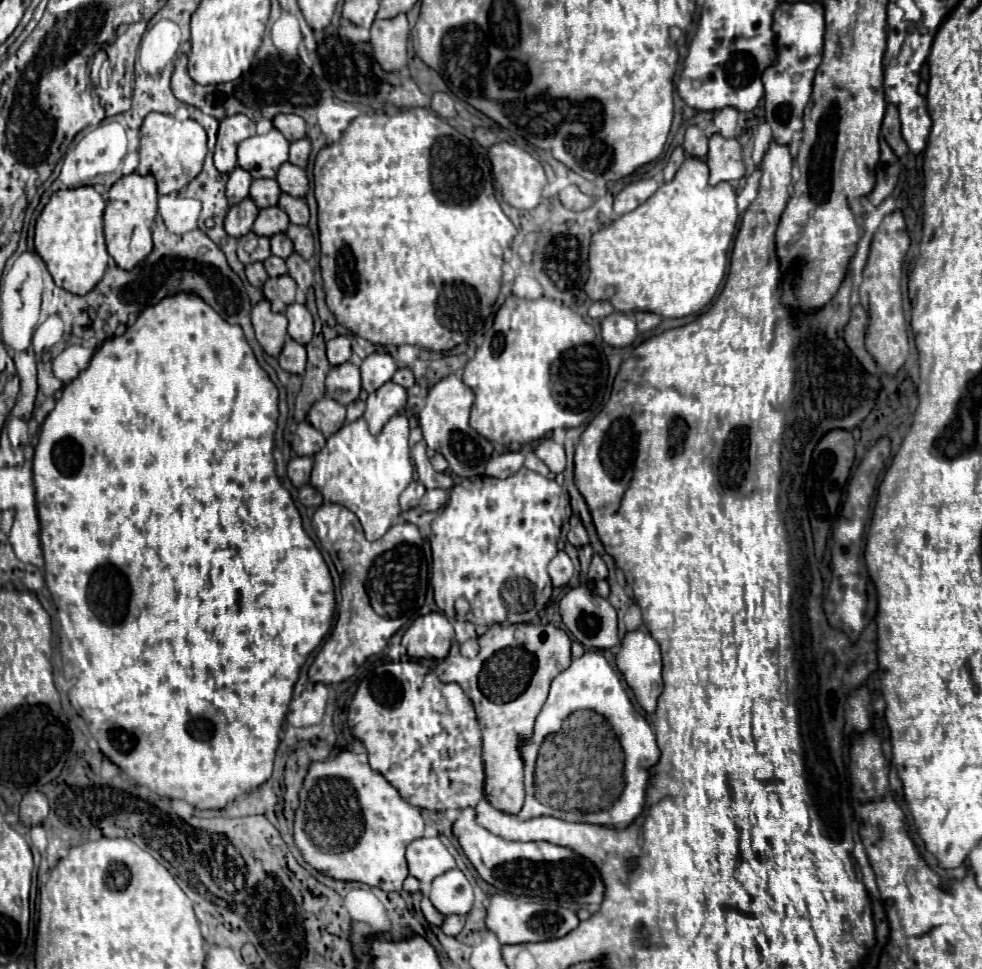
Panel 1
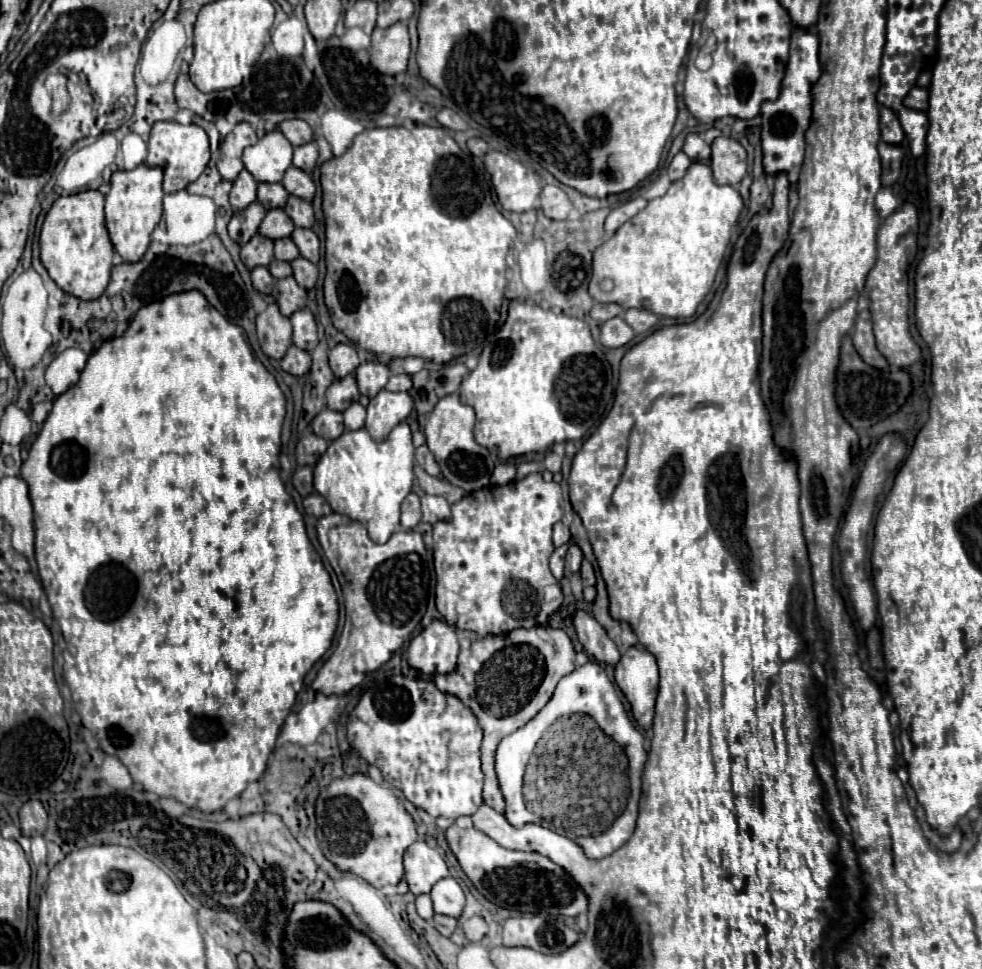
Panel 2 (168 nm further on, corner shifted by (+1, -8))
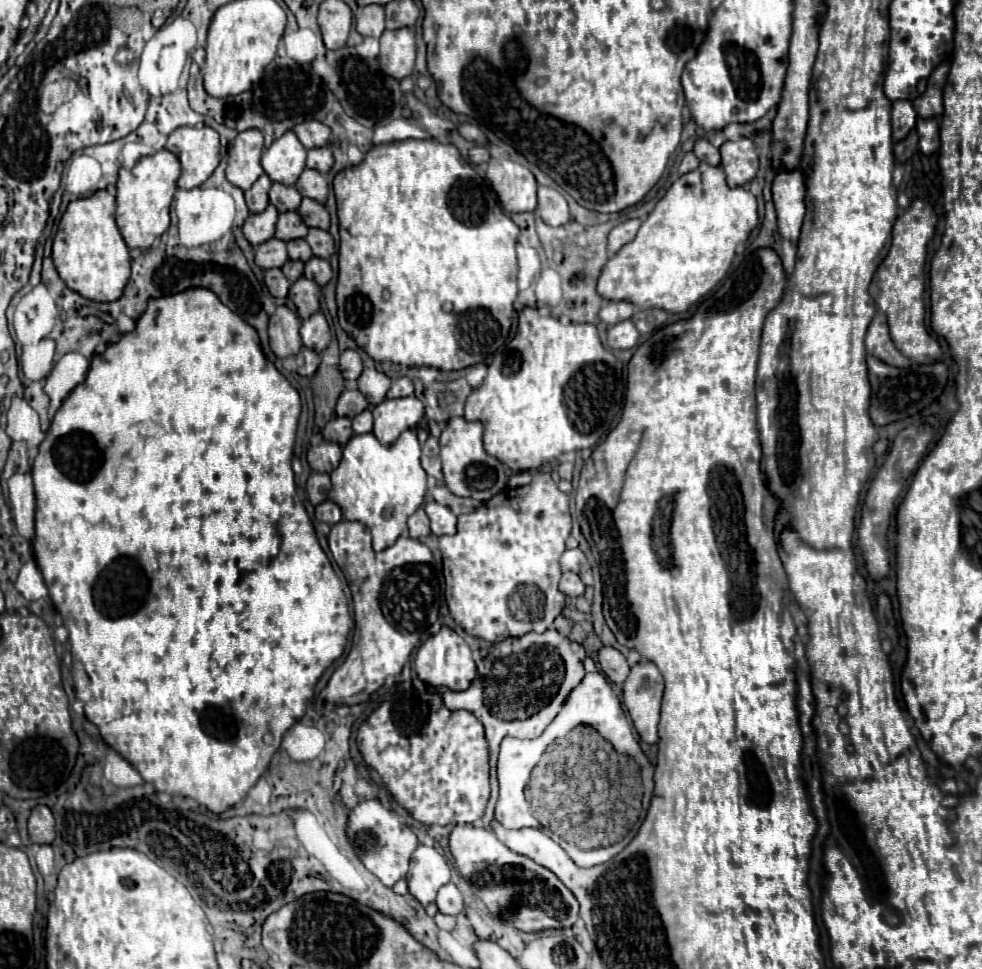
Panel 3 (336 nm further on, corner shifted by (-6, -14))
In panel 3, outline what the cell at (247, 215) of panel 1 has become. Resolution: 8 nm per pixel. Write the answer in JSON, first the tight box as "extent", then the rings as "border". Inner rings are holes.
{"extent":[244,206,278,246],"border":[[[268,206],[260,214],[250,214],[250,218],[244,224],[244,236],[252,246],[260,246],[262,242],[270,240],[276,232],[276,220],[278,220],[278,210],[276,206]]]}

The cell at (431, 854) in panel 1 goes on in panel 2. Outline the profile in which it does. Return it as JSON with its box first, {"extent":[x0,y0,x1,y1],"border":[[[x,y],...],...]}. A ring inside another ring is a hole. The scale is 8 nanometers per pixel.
{"extent":[405,840,449,896],"border":[[[419,840],[411,844],[405,852],[405,880],[409,882],[409,890],[419,896],[429,892],[431,886],[449,876],[449,868],[441,854],[427,846],[427,842]]]}

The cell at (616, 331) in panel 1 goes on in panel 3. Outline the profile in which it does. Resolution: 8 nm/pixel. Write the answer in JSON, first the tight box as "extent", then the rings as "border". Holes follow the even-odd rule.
{"extent":[606,320,638,350],"border":[[[630,320],[618,322],[608,328],[608,340],[606,344],[612,350],[624,350],[624,348],[634,348],[638,342],[638,330]]]}

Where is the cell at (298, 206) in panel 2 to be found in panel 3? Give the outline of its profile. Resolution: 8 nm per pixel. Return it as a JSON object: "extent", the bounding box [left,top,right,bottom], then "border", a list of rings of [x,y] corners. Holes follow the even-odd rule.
{"extent":[298,198,330,230],"border":[[[302,198],[298,214],[302,216],[302,220],[308,226],[322,228],[322,230],[328,230],[328,226],[330,226],[330,214],[328,214],[328,210],[324,208],[324,204],[320,204],[320,202],[312,200],[312,198]]]}

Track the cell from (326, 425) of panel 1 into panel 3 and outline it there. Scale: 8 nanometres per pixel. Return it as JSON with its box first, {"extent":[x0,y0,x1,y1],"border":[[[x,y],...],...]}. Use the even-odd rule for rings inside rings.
{"extent":[324,416,354,446],"border":[[[336,416],[336,418],[332,418],[328,424],[326,424],[326,428],[324,428],[324,438],[328,440],[328,442],[336,442],[336,444],[340,444],[340,446],[344,446],[348,440],[350,440],[350,436],[354,434],[352,432],[352,420],[350,418],[340,418],[340,416]]]}

